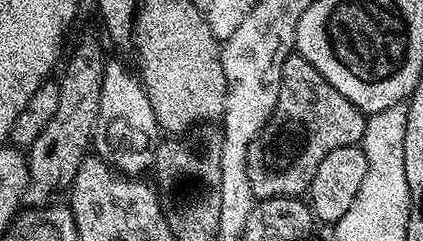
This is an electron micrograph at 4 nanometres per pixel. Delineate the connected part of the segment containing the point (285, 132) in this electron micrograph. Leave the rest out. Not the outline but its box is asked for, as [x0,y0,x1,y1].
[246,55,365,200]

